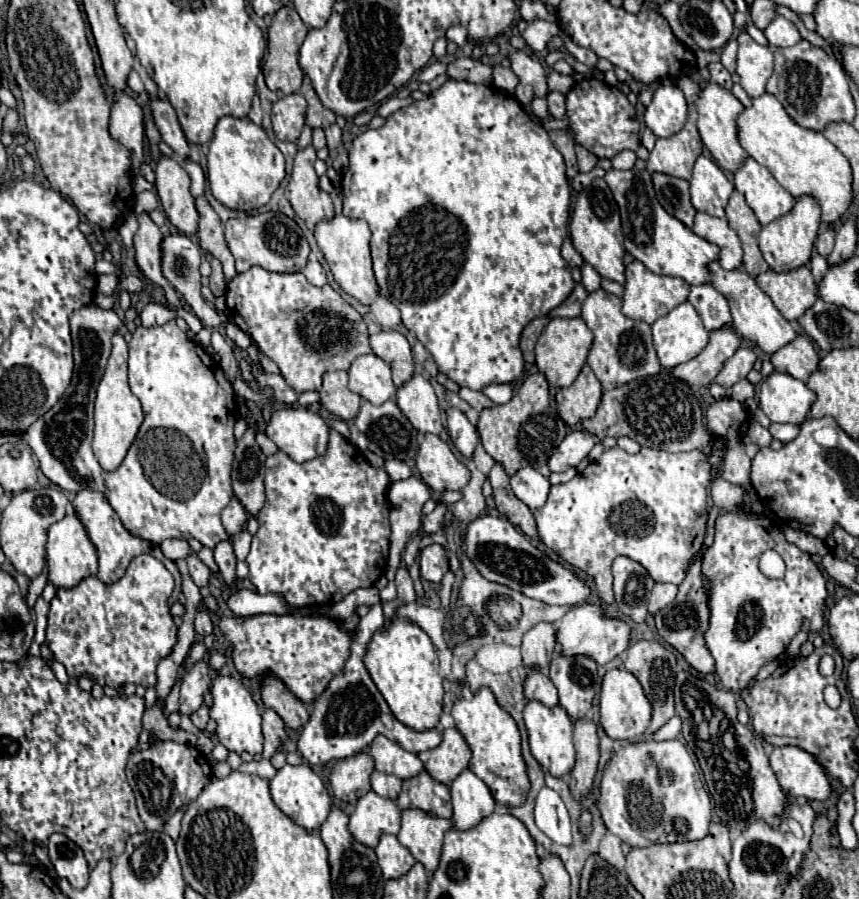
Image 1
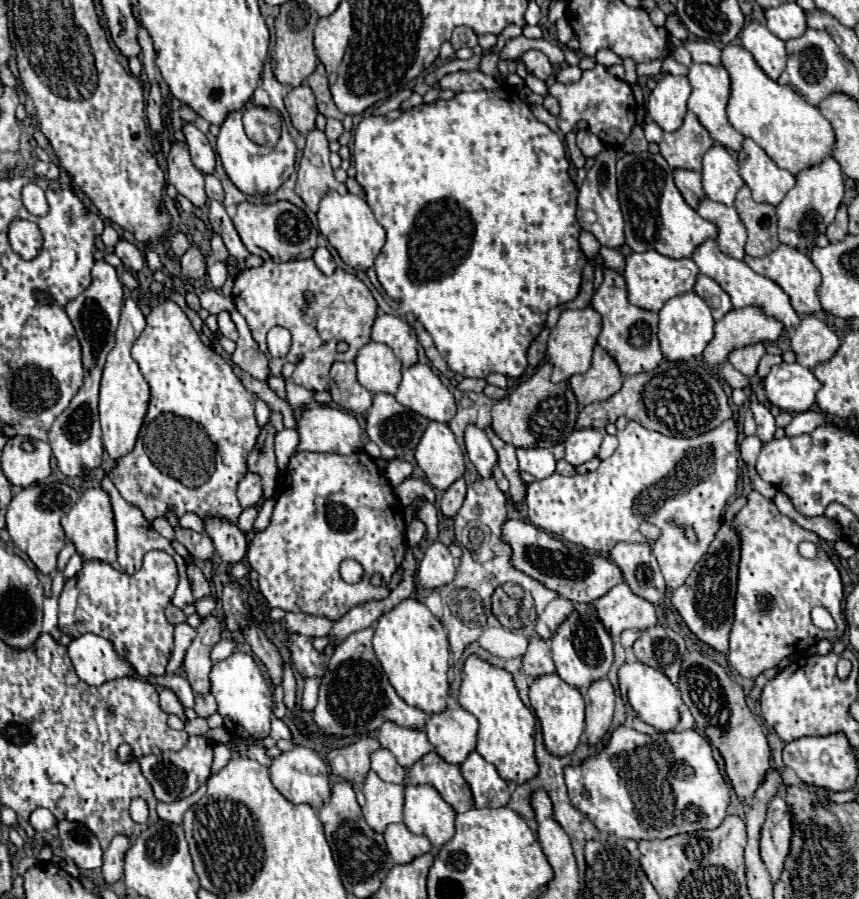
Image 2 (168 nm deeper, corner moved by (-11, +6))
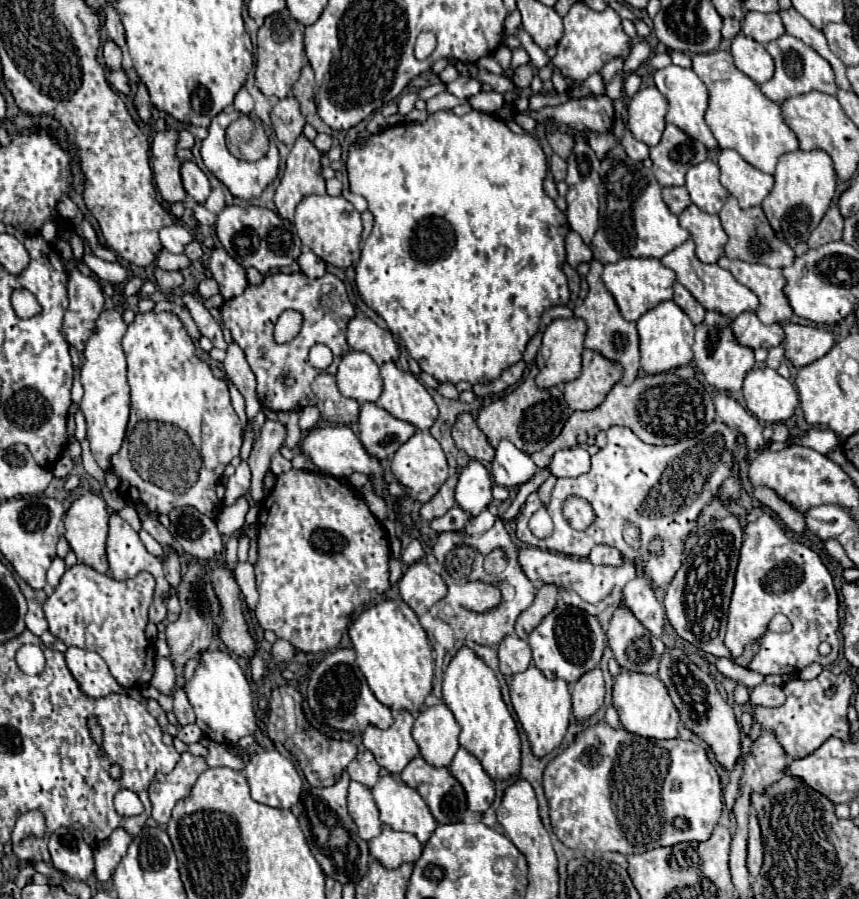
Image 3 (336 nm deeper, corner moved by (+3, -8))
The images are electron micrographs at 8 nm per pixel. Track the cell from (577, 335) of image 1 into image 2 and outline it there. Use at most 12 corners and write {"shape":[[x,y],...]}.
{"shape":[[592,307],[562,311],[548,337],[554,383],[590,369]]}

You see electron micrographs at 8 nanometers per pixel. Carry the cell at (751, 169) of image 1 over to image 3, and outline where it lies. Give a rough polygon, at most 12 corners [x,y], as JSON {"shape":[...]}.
{"shape":[[722,149],[720,183],[742,209],[762,203],[774,177]]}

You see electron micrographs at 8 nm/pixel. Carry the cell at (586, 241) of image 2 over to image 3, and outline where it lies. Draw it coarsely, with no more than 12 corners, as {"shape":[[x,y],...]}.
{"shape":[[574,231],[566,235],[566,261],[574,269],[592,261],[592,249]]}

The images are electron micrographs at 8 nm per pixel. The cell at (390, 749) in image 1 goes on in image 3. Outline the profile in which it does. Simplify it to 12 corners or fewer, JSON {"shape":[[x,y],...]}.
{"shape":[[396,711],[388,729],[366,727],[364,747],[398,775],[420,755],[414,715]]}

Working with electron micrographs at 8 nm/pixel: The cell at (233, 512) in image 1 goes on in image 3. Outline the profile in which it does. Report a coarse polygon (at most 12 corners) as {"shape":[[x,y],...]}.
{"shape":[[246,461],[226,483],[224,507],[250,491],[250,467]]}

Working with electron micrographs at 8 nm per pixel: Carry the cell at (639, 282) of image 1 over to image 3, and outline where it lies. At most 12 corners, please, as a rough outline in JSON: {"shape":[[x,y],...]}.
{"shape":[[654,257],[604,265],[622,315],[638,321],[672,299],[676,275]]}

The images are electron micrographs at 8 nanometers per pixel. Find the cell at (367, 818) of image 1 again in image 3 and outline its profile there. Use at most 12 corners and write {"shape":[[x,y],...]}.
{"shape":[[350,781],[348,813],[358,837],[380,835],[378,807],[366,785]]}

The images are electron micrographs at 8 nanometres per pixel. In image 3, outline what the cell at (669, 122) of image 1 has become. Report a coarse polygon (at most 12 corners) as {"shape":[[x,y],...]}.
{"shape":[[656,87],[628,103],[628,129],[654,147],[664,133],[668,103]]}

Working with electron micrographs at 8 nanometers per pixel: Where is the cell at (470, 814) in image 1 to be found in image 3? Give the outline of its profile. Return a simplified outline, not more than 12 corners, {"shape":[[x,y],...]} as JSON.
{"shape":[[460,747],[448,769],[462,783],[470,811],[492,805],[494,783]]}

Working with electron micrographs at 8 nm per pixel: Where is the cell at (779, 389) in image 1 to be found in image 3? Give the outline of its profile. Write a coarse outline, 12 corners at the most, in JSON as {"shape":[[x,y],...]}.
{"shape":[[766,365],[744,377],[746,407],[766,423],[794,415],[794,385]]}

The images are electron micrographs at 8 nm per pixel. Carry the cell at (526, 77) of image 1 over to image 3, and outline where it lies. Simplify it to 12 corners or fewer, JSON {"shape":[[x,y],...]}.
{"shape":[[532,65],[514,71],[518,89],[526,89],[534,77]]}

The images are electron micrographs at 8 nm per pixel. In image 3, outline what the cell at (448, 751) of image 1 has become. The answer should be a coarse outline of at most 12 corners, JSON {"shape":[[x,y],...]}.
{"shape":[[444,705],[424,707],[412,727],[420,755],[448,767],[460,725]]}

